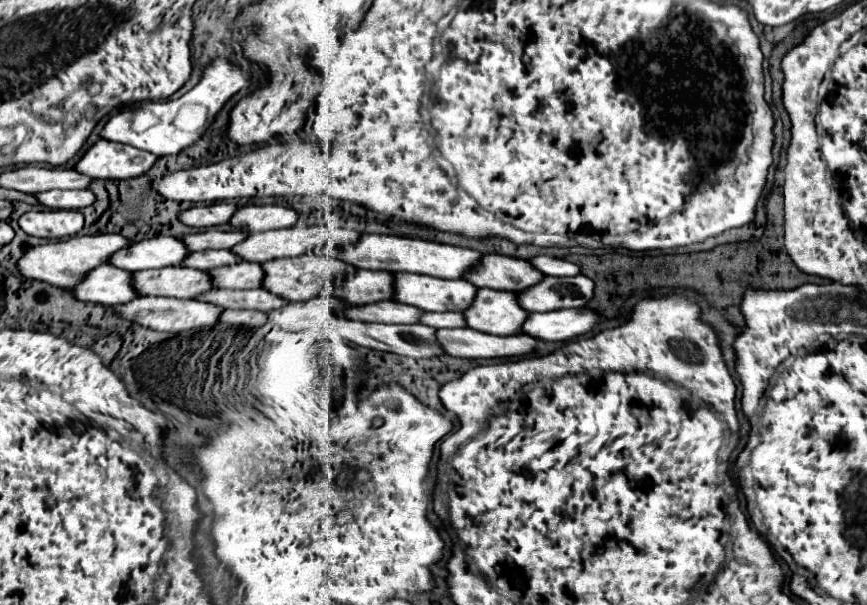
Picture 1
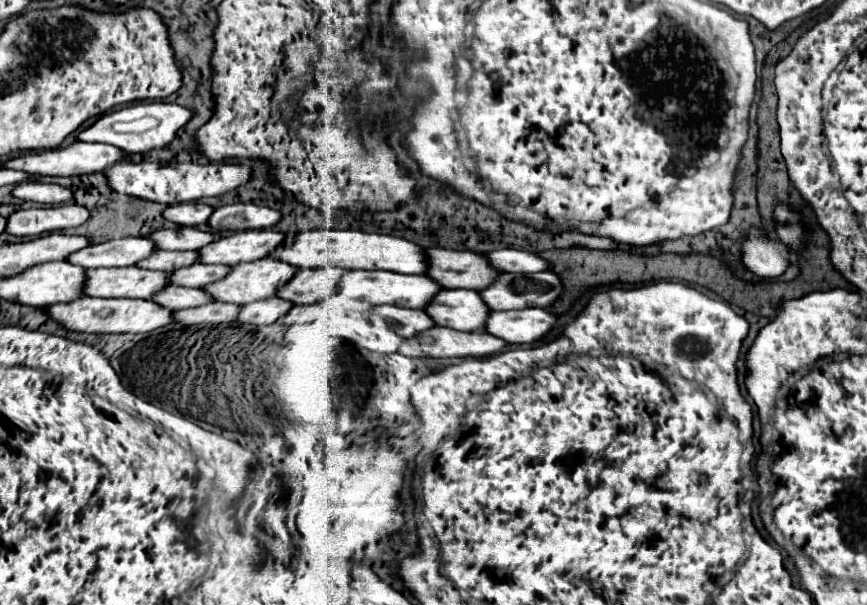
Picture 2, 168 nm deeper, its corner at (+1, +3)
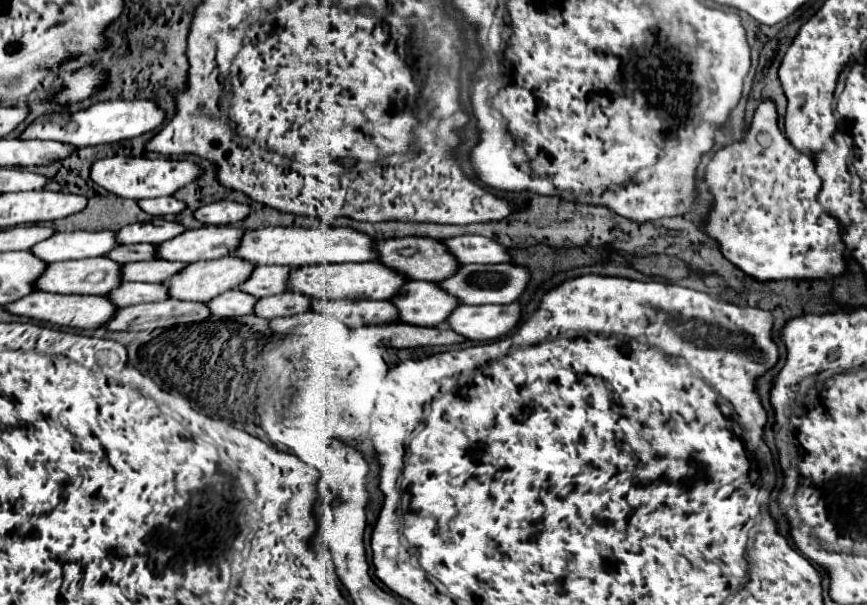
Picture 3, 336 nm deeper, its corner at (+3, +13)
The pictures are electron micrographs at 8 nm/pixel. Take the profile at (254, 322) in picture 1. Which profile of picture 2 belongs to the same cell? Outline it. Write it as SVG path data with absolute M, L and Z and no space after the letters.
M214 301L202 307L194 307L194 309L182 309L176 311L174 317L178 323L186 323L186 325L218 325L218 323L230 323L236 319L240 305L234 303L222 303L222 301Z

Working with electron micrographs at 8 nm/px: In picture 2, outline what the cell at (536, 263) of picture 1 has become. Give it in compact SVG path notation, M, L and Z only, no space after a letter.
M500 249L486 253L488 261L502 273L536 273L550 269L550 263L530 251Z

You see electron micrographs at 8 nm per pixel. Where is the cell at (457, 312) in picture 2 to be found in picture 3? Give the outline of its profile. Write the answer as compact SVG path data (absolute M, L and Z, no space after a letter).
M406 281L404 287L390 299L400 311L400 323L438 327L458 307L452 295L446 295L436 283Z

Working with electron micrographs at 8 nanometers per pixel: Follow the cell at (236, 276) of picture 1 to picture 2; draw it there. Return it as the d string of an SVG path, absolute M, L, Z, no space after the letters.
M196 263L196 265L174 271L170 281L172 281L172 285L204 287L204 285L210 285L210 283L226 277L226 273L230 273L230 269L232 269L230 265L200 265L200 263Z

